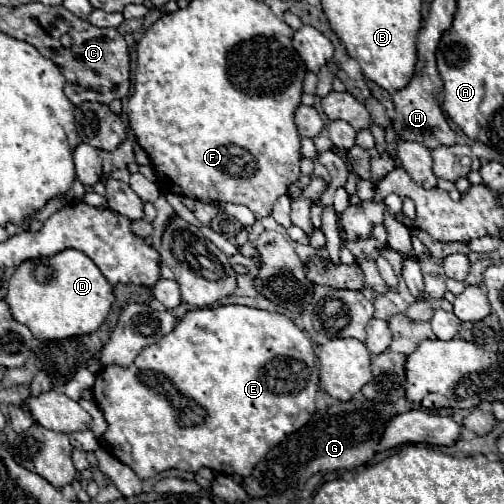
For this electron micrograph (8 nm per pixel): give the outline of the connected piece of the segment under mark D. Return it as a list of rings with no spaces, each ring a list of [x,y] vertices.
[[[65,249],[53,257],[23,261],[9,281],[5,301],[11,307],[11,315],[27,325],[35,339],[49,341],[97,331],[107,319],[115,297],[113,285],[83,251]]]

